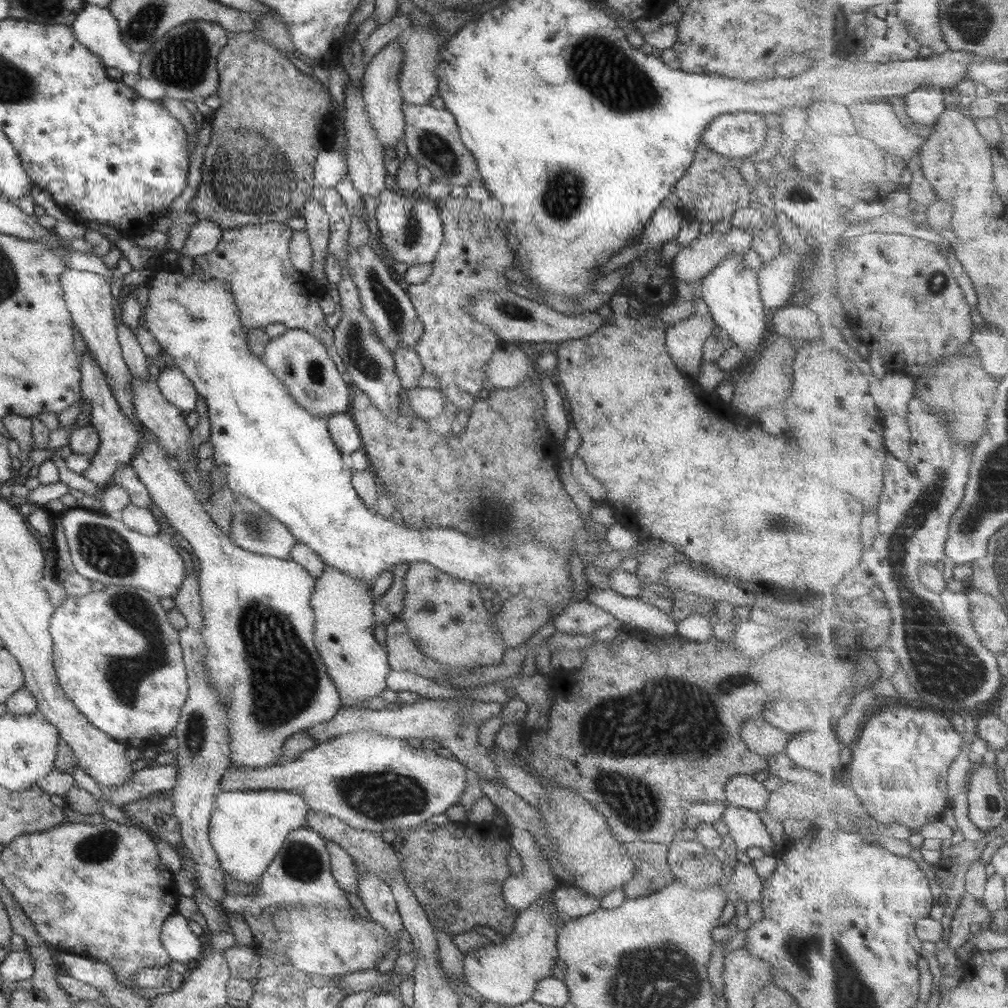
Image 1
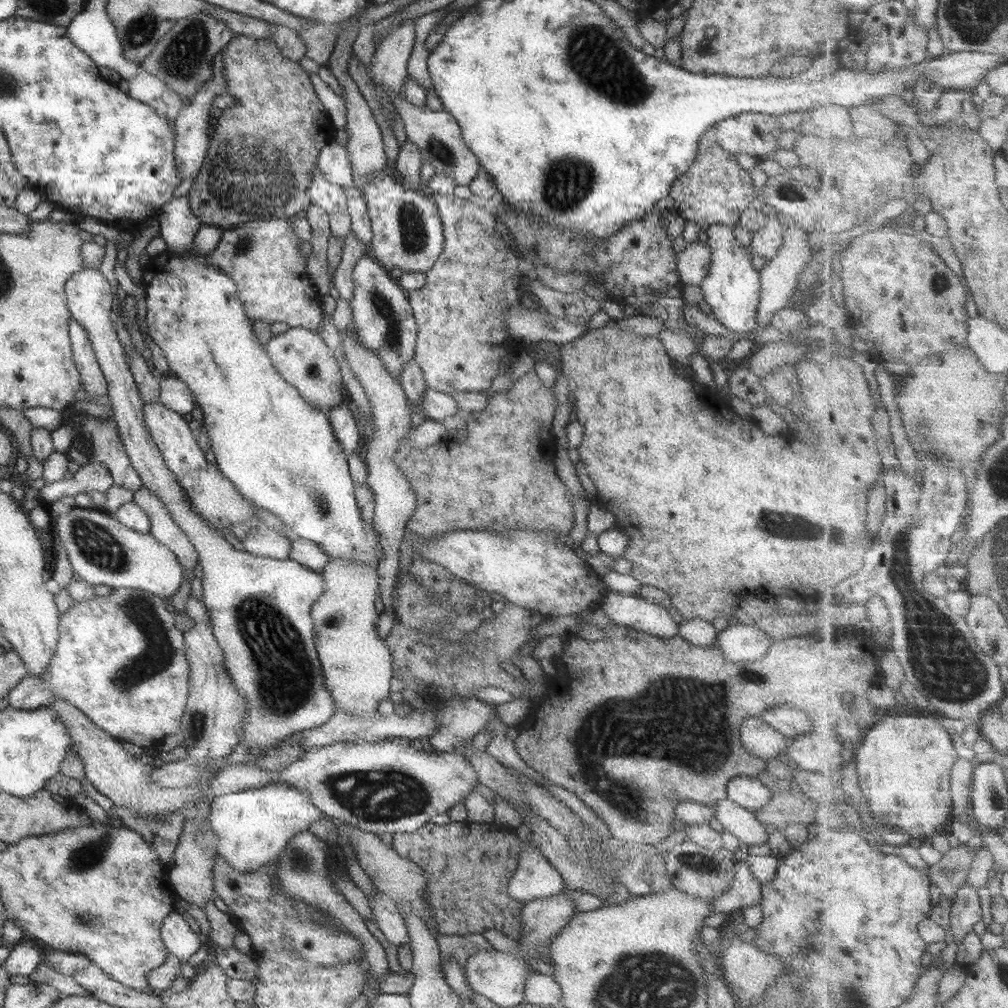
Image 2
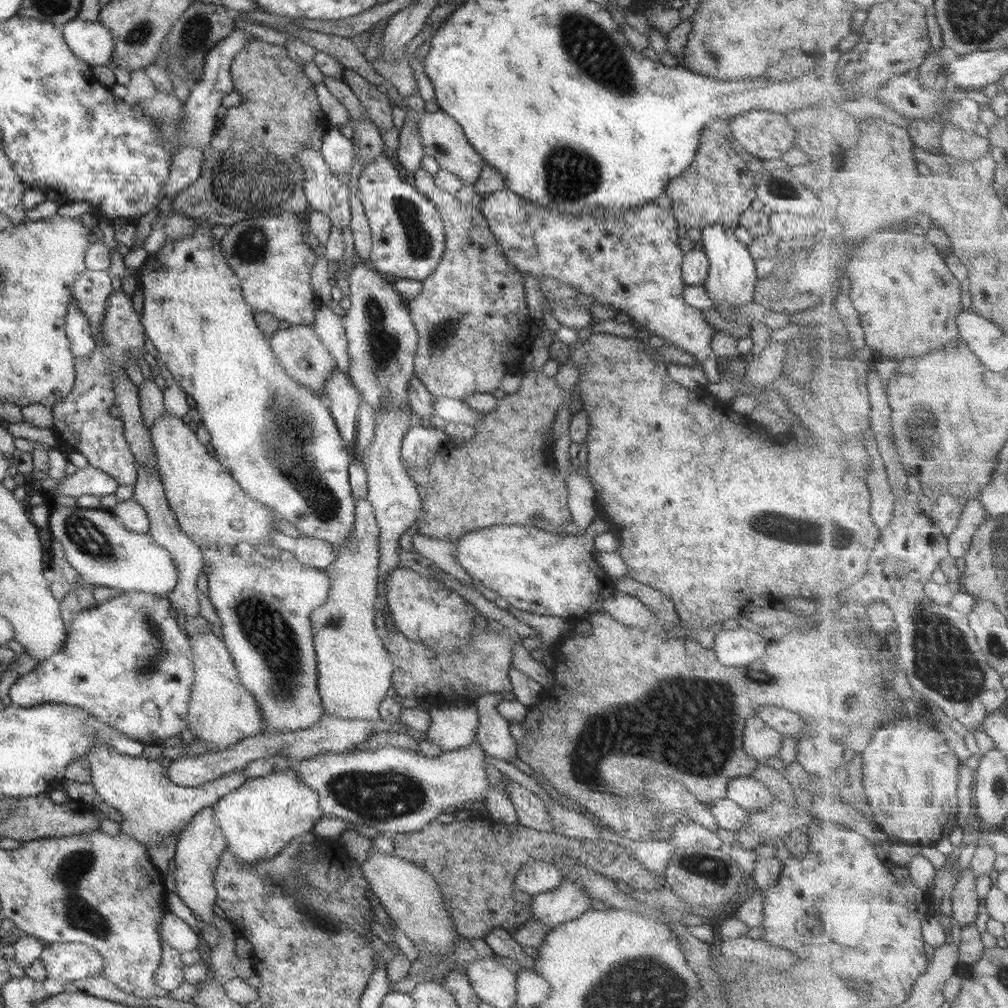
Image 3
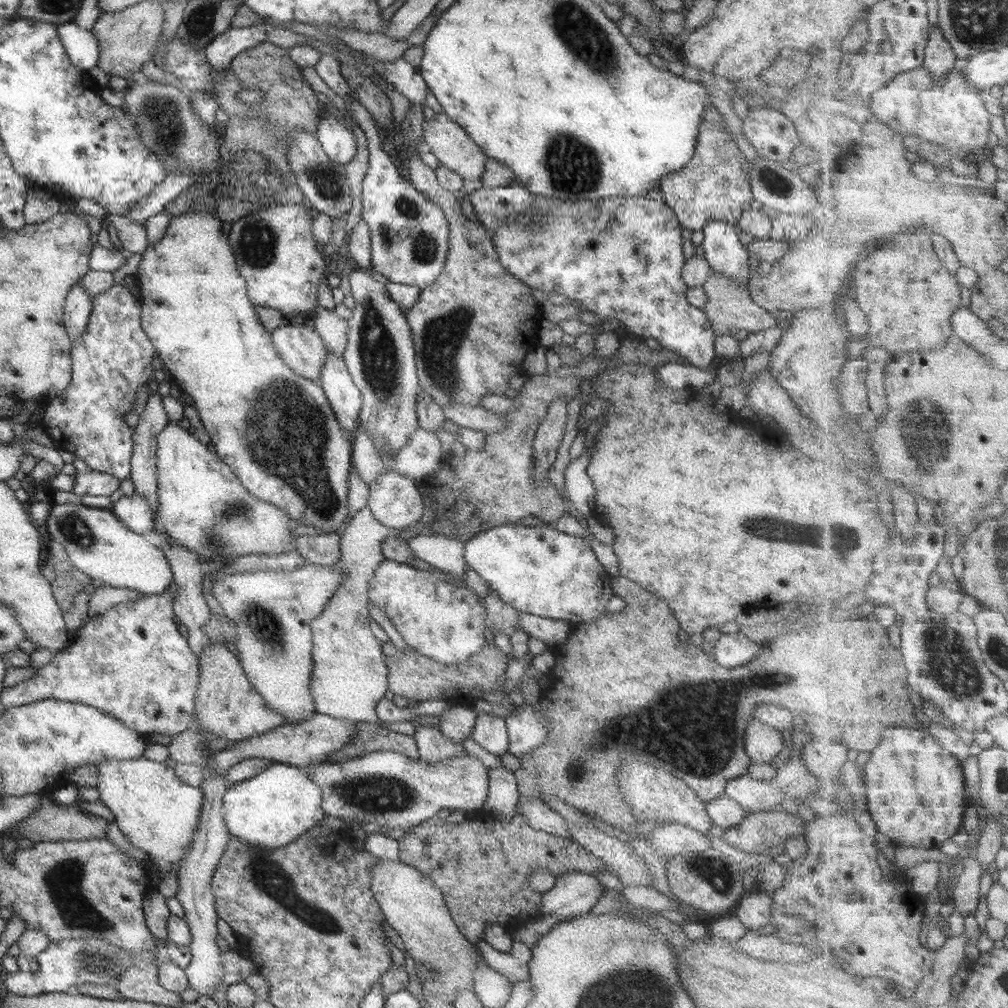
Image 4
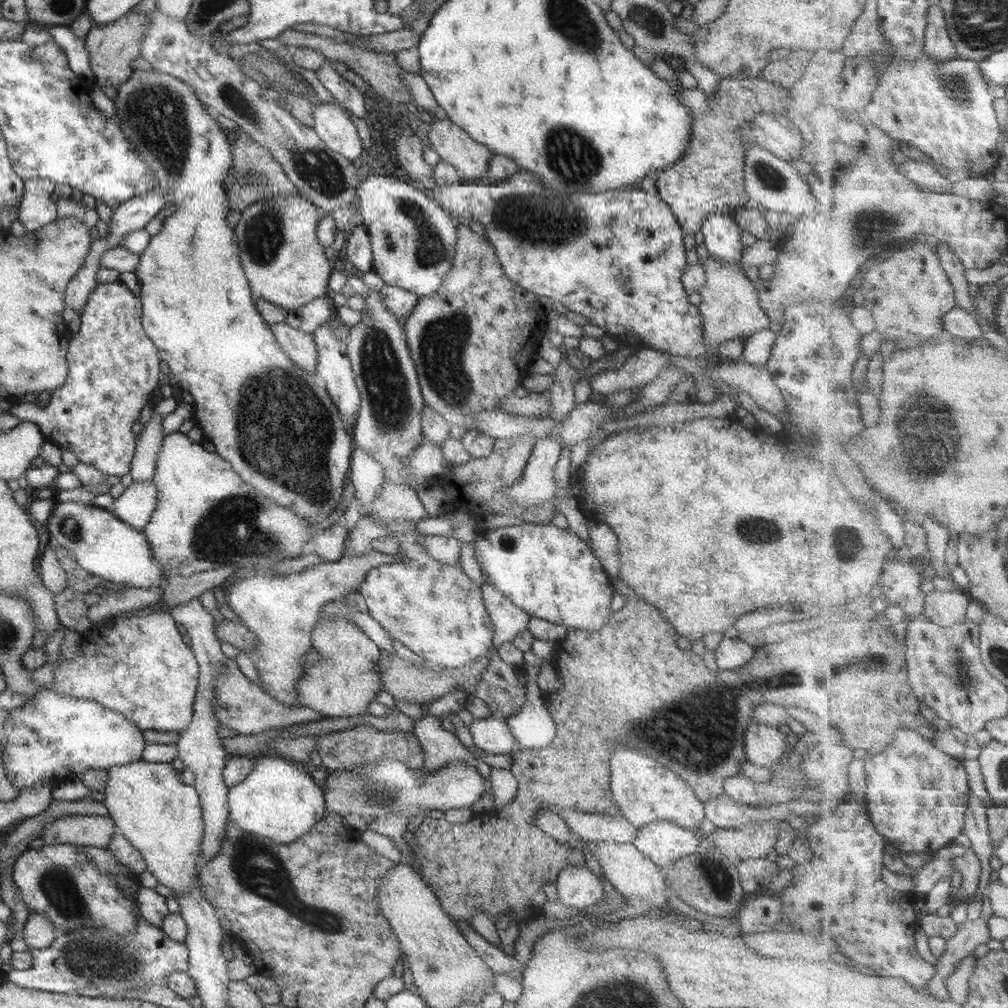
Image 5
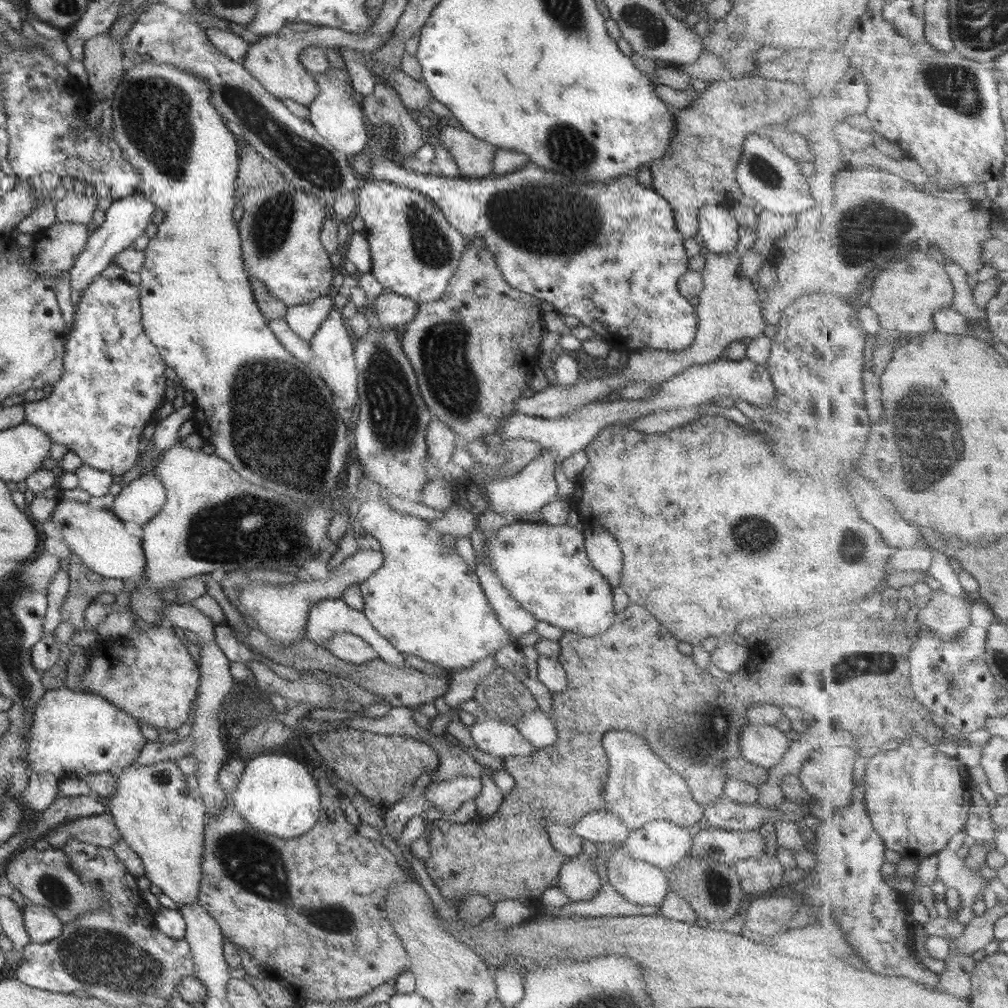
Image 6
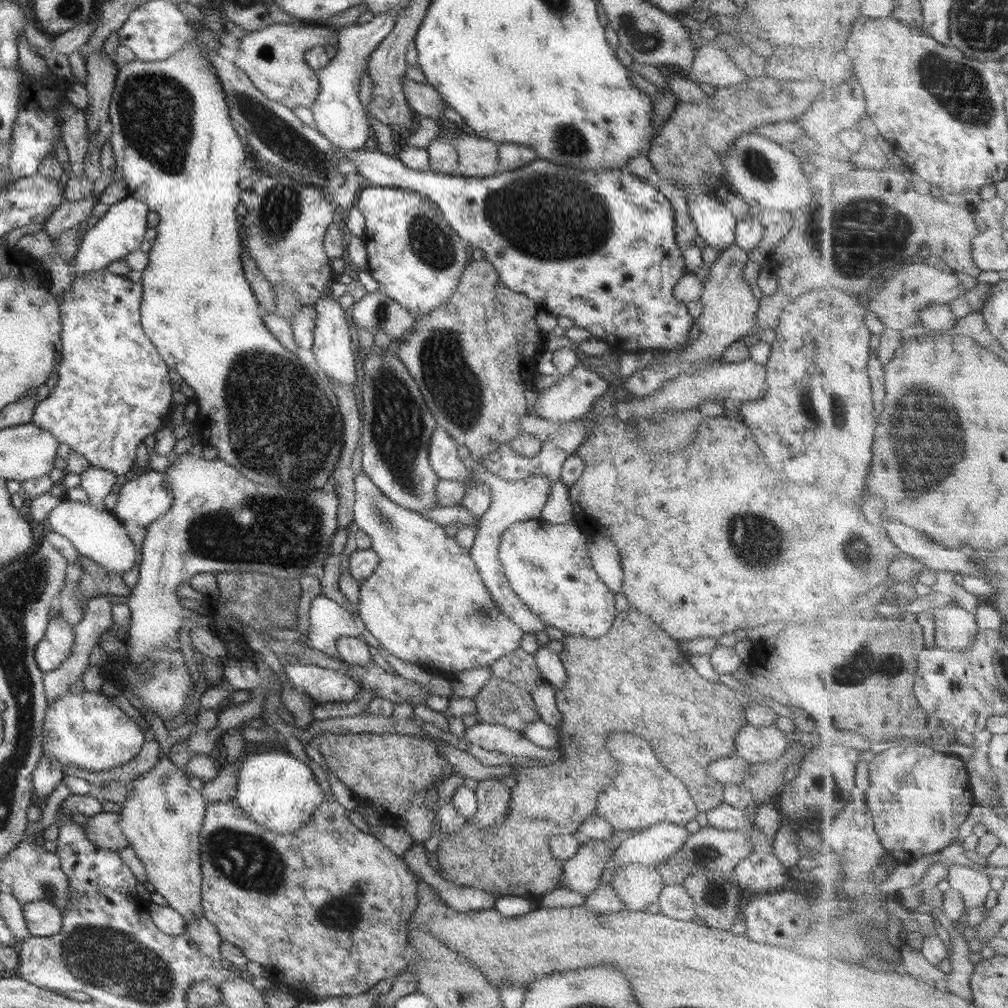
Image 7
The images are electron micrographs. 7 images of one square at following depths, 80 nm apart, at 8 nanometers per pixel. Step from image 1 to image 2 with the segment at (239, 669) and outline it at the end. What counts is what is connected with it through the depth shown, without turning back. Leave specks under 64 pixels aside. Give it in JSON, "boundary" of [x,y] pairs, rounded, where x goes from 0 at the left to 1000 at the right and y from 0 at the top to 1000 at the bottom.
{"boundary":[[[95,266],[81,267],[70,273],[64,280],[65,306],[68,308],[69,316],[76,321],[82,322],[91,341],[97,364],[106,381],[106,399],[111,405],[110,416],[115,420],[117,435],[122,441],[130,462],[136,467],[139,477],[157,496],[165,502],[170,516],[176,520],[178,526],[184,528],[185,533],[192,542],[196,550],[196,560],[199,562],[201,599],[210,621],[210,628],[220,645],[220,656],[224,668],[230,673],[236,688],[244,692],[244,712],[241,714],[237,736],[245,740],[245,752],[247,757],[254,757],[255,752],[265,750],[265,745],[272,742],[272,738],[279,736],[283,730],[305,725],[324,716],[331,705],[331,700],[326,688],[321,682],[320,670],[317,657],[312,642],[313,633],[308,612],[308,601],[311,596],[320,589],[321,577],[319,569],[311,567],[304,562],[295,560],[285,554],[283,556],[271,556],[247,550],[231,543],[221,535],[215,526],[203,519],[201,515],[188,504],[185,492],[179,482],[174,478],[172,470],[164,462],[160,449],[149,434],[146,422],[143,420],[141,406],[143,399],[133,381],[130,368],[124,360],[122,345],[108,314],[112,312],[112,292],[108,280],[97,270]]]}

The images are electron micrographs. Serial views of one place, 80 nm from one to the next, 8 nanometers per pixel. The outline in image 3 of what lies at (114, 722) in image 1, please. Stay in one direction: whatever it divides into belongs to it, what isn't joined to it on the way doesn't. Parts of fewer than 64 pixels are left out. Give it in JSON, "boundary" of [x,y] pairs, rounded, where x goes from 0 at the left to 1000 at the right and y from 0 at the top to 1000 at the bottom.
{"boundary":[[[122,587],[116,592],[110,592],[107,596],[96,599],[90,603],[81,604],[78,607],[73,607],[73,612],[70,616],[70,621],[65,624],[65,634],[63,641],[55,649],[44,653],[39,659],[27,669],[22,669],[19,673],[10,680],[7,685],[7,690],[11,699],[27,702],[41,697],[67,698],[85,704],[89,709],[92,709],[100,718],[114,722],[116,726],[124,728],[126,732],[138,736],[138,738],[153,739],[159,737],[162,733],[178,729],[186,719],[186,707],[189,688],[189,680],[192,674],[192,661],[188,654],[188,641],[187,631],[180,626],[174,618],[174,609],[169,601],[167,593],[155,592],[151,589],[142,587]]]}

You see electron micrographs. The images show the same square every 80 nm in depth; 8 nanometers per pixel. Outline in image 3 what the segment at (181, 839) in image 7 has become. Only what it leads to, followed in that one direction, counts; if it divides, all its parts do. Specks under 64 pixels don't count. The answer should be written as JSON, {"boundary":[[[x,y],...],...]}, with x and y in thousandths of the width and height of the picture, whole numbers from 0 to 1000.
{"boundary":[[[94,735],[82,751],[88,756],[89,778],[96,792],[119,808],[119,825],[144,840],[161,839],[167,829],[178,828],[181,821],[192,813],[194,806],[209,802],[223,788],[231,786],[240,776],[248,773],[241,764],[231,764],[197,781],[176,780],[164,768],[164,757],[159,759],[158,755],[120,749],[98,735]]]}

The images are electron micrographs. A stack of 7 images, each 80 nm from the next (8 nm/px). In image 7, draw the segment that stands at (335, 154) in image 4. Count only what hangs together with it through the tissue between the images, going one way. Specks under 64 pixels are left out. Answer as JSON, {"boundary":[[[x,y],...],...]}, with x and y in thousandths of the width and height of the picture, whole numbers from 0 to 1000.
{"boundary":[[[379,12],[359,25],[352,23],[333,30],[333,51],[327,62],[314,70],[316,91],[307,109],[313,129],[336,149],[358,149],[369,143],[367,123],[354,97],[358,83],[356,77],[365,74],[365,57],[388,32],[391,22],[392,18],[387,12]]]}

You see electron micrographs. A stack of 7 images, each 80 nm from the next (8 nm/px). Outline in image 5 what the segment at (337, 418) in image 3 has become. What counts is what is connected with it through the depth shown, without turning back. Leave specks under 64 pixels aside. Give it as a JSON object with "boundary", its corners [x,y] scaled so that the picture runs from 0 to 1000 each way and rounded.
{"boundary":[[[326,321],[317,322],[309,332],[313,349],[312,371],[319,377],[322,389],[327,393],[335,409],[345,415],[343,420],[347,423],[356,403],[356,389],[351,381],[347,357],[343,352],[343,337],[337,336]]]}

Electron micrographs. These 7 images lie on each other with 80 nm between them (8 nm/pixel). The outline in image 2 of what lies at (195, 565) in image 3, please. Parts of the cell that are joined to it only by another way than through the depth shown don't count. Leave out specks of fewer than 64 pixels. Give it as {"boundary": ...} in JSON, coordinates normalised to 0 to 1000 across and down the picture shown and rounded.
{"boundary":[[[141,480],[131,489],[131,496],[142,506],[148,516],[147,529],[156,538],[171,547],[181,563],[181,569],[187,571],[189,576],[191,563],[196,559],[196,550],[184,528],[176,524],[176,520],[170,516],[165,502],[144,481]]]}

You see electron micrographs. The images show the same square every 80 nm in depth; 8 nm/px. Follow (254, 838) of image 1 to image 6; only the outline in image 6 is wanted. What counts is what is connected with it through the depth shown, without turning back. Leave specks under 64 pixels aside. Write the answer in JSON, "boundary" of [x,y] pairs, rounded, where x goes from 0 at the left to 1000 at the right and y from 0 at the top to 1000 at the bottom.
{"boundary":[[[273,748],[254,749],[244,753],[243,764],[227,796],[245,818],[280,832],[303,827],[314,813],[317,786],[314,775],[295,754]]]}

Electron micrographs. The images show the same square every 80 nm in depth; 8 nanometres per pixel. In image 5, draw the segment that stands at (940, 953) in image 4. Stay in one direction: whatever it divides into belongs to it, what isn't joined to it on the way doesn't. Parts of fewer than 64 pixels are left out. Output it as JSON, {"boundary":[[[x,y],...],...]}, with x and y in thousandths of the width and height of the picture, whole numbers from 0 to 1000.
{"boundary":[[[959,912],[940,934],[938,944],[936,948],[930,949],[930,966],[922,974],[920,985],[931,991],[943,991],[941,981],[938,977],[939,969],[947,964],[953,952],[960,948],[967,947],[968,940],[974,937],[979,937],[983,933],[984,927],[981,923],[979,912]]]}

